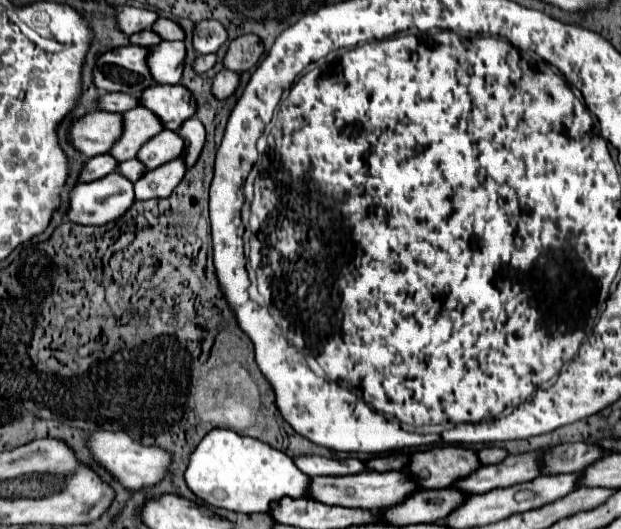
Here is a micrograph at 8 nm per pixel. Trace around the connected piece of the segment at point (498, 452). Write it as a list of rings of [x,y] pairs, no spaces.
[[[492,446],[492,448],[482,448],[478,456],[482,458],[482,464],[494,464],[494,462],[502,462],[508,456],[508,452],[504,448]]]

